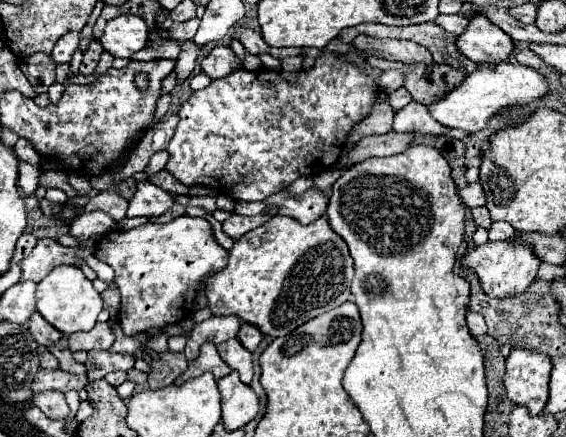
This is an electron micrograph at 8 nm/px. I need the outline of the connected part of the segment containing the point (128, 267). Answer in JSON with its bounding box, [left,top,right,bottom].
[95,215,227,335]

